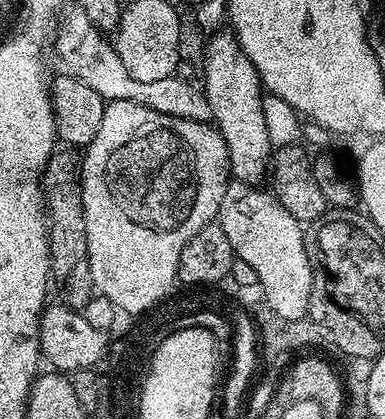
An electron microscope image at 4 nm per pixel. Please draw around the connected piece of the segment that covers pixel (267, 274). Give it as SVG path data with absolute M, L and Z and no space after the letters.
M228 181L221 200L219 227L225 232L236 258L257 272L258 289L267 297L267 310L284 320L307 318L311 291L311 256L304 227L285 212L270 189Z

